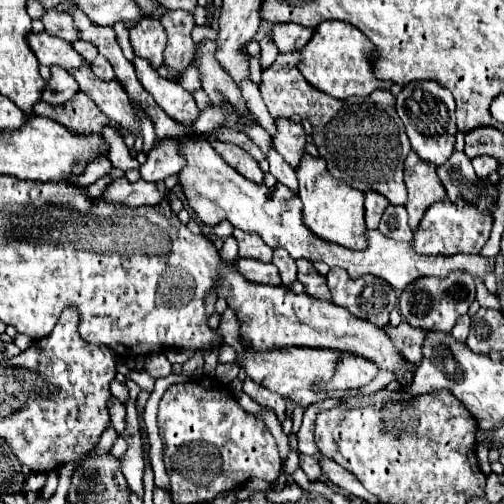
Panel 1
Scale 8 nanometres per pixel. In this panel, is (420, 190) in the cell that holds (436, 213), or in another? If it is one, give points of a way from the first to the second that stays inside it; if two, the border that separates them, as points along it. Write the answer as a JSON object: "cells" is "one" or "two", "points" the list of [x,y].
{"cells":"two","points":[[412,230],[416,230],[419,222],[423,219],[424,213],[431,204],[440,202],[446,197]]}

